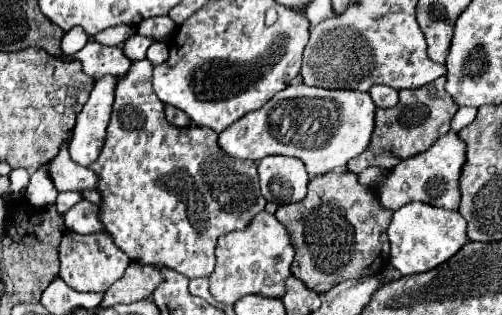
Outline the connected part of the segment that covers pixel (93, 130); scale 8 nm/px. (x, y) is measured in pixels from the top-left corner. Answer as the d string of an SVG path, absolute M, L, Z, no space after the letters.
M110 74L96 80L88 102L84 104L82 112L76 118L76 128L68 142L68 152L70 158L82 166L92 164L100 154L106 136L106 126L112 114L116 84L118 76Z

